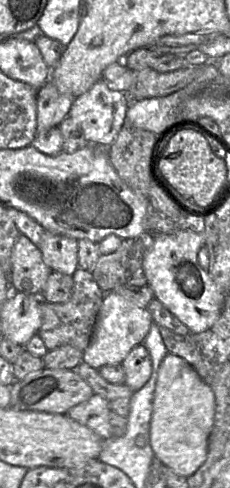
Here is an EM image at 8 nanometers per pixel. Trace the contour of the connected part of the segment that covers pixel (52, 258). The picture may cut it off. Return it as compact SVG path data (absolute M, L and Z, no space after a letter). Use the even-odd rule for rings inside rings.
M44 231L39 250L44 263L54 272L73 275L78 269L78 241Z

